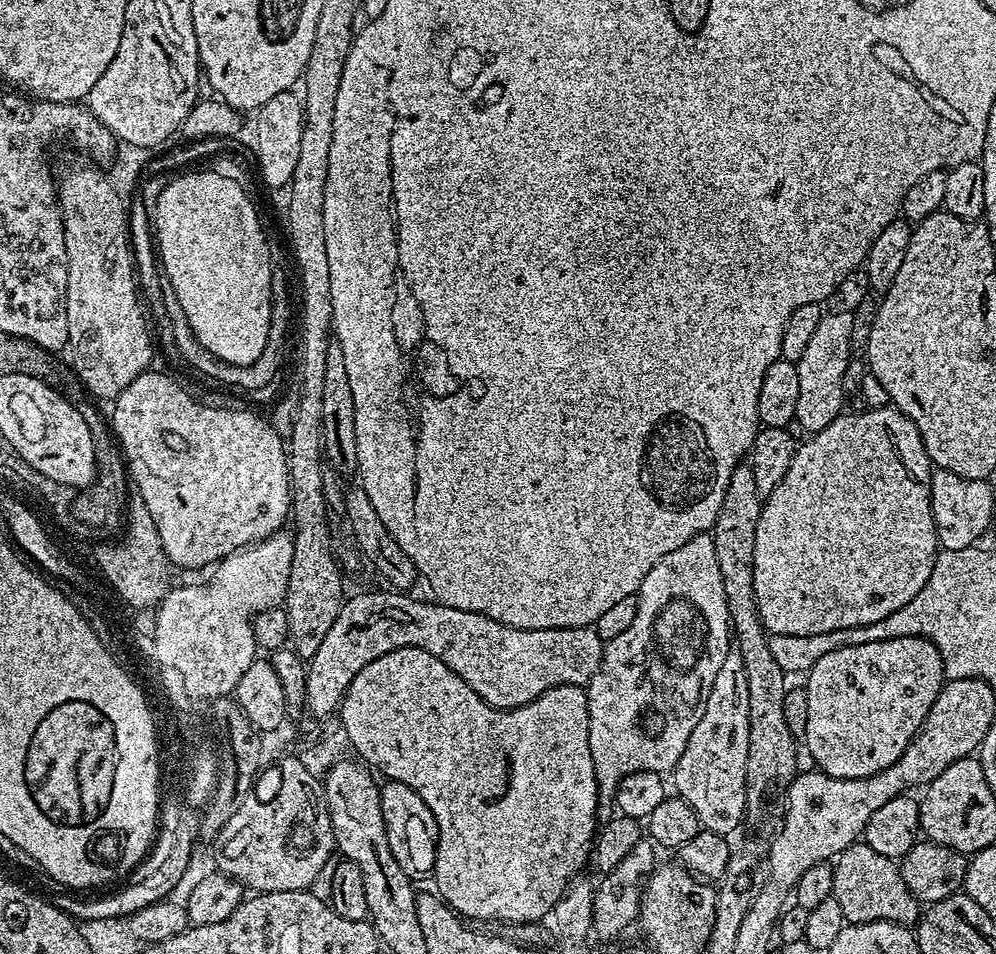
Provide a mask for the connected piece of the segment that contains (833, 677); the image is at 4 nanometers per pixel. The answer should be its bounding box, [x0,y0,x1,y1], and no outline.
[802,636,945,780]

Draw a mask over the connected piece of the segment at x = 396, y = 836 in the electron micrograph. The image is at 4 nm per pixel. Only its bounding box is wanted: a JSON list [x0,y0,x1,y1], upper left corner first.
[380,780,440,878]

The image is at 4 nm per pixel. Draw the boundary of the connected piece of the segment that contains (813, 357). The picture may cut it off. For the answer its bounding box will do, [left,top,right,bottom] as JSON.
[795,312,852,433]

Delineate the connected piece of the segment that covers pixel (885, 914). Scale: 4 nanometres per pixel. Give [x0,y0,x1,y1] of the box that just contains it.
[832,842,922,926]

